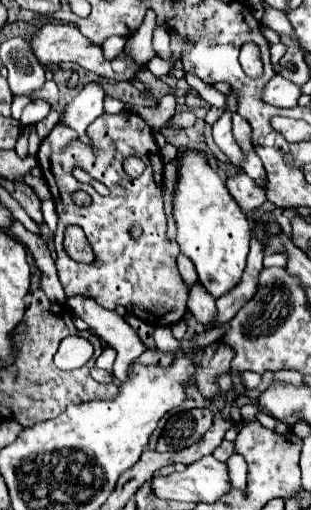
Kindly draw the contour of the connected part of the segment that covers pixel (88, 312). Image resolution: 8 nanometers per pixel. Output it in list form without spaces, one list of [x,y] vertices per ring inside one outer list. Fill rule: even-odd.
[[[72,297],[68,301],[68,307],[78,317],[82,317],[102,341],[106,341],[112,349],[116,349],[114,375],[122,381],[128,365],[146,351],[146,345],[142,343],[138,333],[124,321],[122,315],[100,307],[94,299]]]

